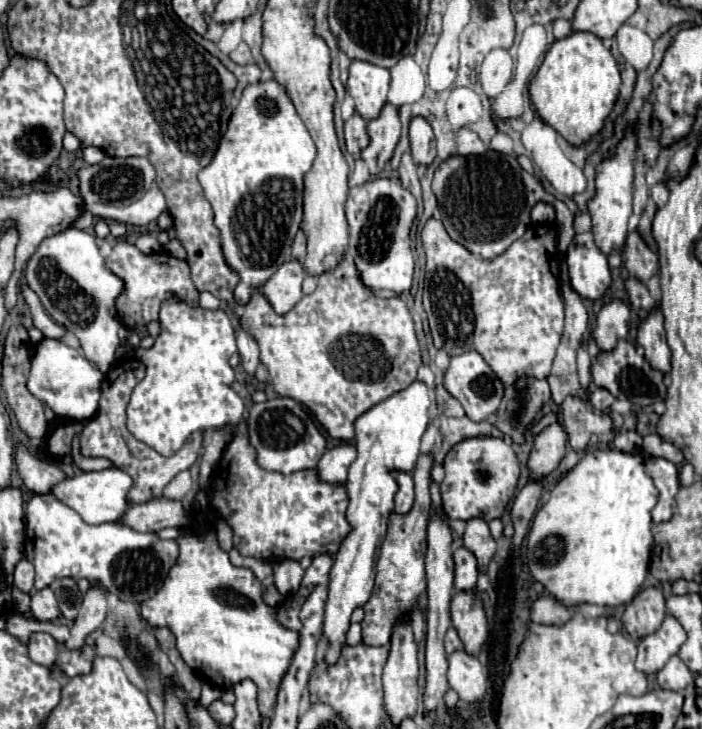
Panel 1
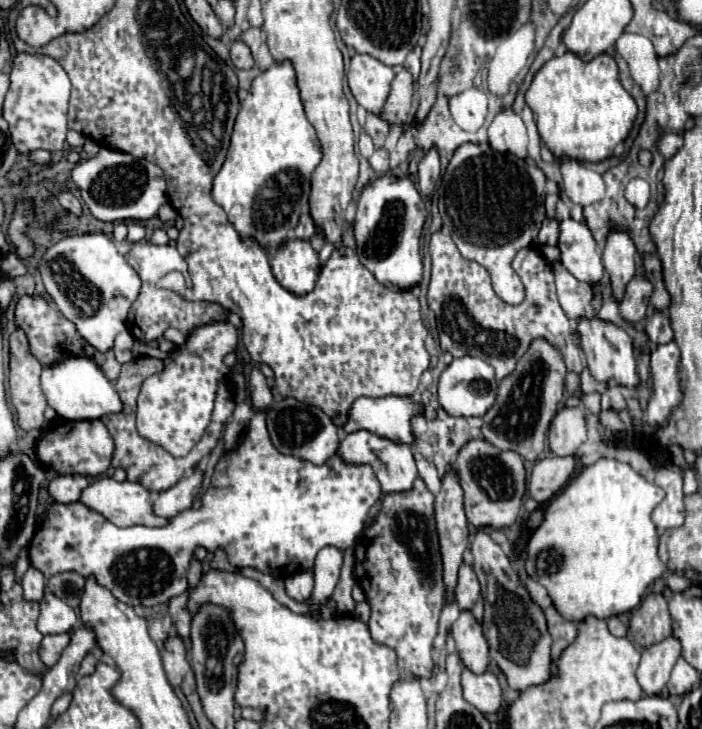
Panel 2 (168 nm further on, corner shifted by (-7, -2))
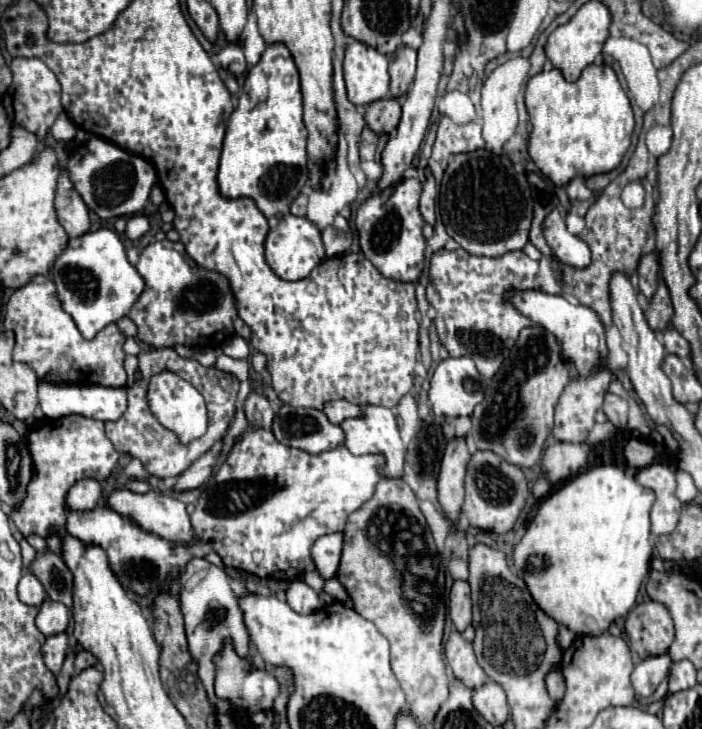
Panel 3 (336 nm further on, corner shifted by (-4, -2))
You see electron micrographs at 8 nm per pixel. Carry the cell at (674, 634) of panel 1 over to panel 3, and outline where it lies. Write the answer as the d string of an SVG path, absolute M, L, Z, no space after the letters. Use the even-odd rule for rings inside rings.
M667 652L657 656L647 656L645 660L641 660L631 674L631 682L637 696L649 698L657 690L657 686L667 678L669 668L671 668L671 658Z

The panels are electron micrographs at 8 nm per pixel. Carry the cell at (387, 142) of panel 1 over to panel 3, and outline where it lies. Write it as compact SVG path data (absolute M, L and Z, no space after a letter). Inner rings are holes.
M403 46L395 60L389 64L389 74L391 74L391 98L399 100L403 98L415 78L415 60L417 60L417 52Z

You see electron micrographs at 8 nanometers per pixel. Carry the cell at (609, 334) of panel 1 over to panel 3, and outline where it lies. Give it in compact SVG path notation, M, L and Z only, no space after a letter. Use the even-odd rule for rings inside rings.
M645 254L639 262L637 268L637 280L639 280L639 294L643 294L645 298L651 298L657 290L657 270L659 270L659 262L657 256Z

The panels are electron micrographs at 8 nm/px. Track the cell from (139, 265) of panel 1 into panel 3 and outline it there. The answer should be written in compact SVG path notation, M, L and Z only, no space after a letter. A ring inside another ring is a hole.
M151 242L147 244L141 254L139 262L135 264L137 272L145 280L145 290L133 304L131 312L127 314L135 326L137 326L137 338L149 346L165 348L175 344L185 344L189 348L209 348L209 346L221 346L225 338L233 334L233 320L237 318L235 298L229 290L229 282L225 276L217 272L207 272L199 268L189 256L185 258L185 248L181 242Z

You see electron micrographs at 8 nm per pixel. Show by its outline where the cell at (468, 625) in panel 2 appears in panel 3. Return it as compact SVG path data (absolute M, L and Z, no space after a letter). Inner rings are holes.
M451 632L447 644L445 644L445 658L449 660L449 666L467 688L477 688L487 682L487 674L477 664L473 644L463 638L461 632Z

